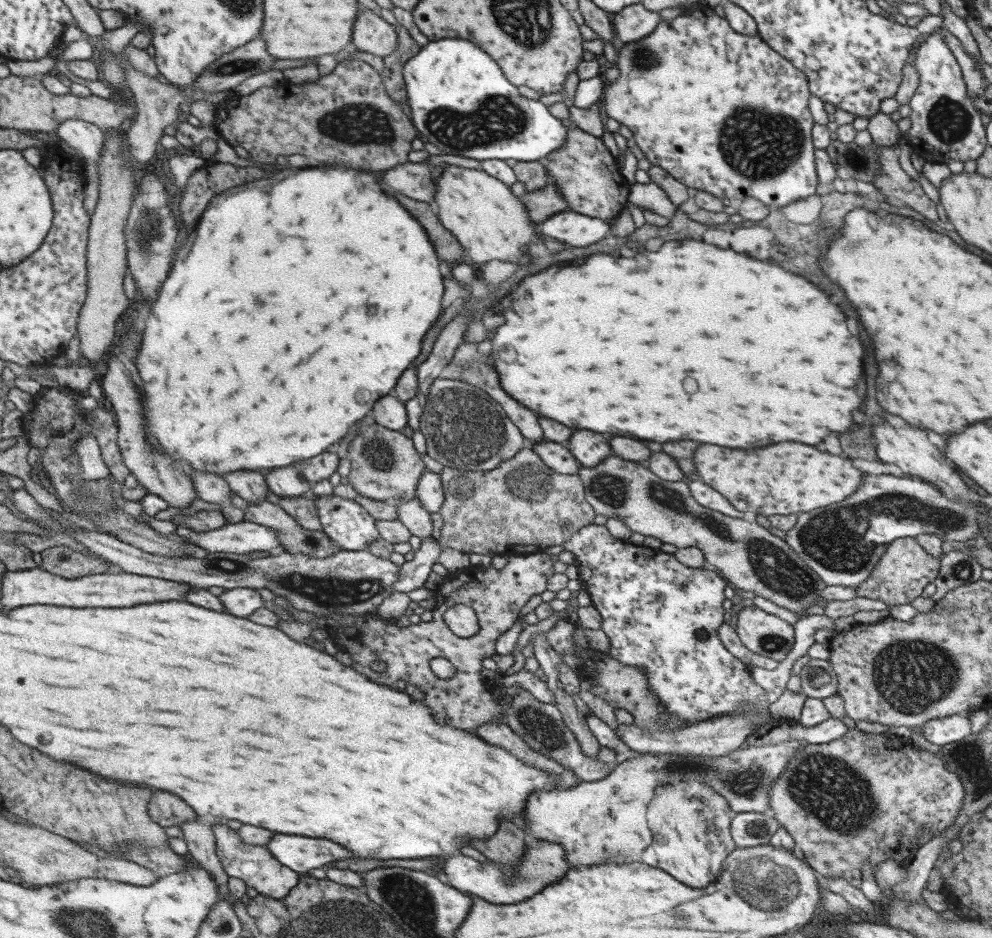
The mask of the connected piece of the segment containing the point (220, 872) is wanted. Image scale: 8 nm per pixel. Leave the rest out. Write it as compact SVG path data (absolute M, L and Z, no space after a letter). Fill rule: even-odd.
M195 819L195 821L181 825L181 831L195 863L205 867L210 871L210 874L214 875L214 880L218 882L218 893L221 899L230 896L229 881L231 876L217 856L217 848L215 848L217 844L215 844L215 834L211 824L199 824Z

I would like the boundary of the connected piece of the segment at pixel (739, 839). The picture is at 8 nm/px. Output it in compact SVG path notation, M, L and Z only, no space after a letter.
M737 813L730 821L730 835L737 847L768 844L776 829L776 824L768 822L767 818L759 813Z

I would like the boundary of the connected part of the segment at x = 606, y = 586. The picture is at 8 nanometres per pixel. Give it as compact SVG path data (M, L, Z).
M589 523L583 525L574 532L569 540L563 543L564 550L571 552L574 556L574 566L578 569L578 580L580 586L588 594L590 604L595 607L595 610L600 614L601 622L600 629L607 635L610 642L610 649L607 654L611 655L616 661L622 662L624 665L634 666L641 669L645 678L647 678L647 686L651 690L651 696L655 696L655 700L659 702L661 708L665 710L663 715L659 715L658 721L663 722L669 718L681 718L684 721L705 721L711 718L721 718L721 716L735 716L735 714L755 714L757 716L756 728L759 726L766 727L771 720L764 722L764 717L770 717L768 712L767 695L765 691L753 682L749 671L739 659L735 658L718 639L717 633L720 624L723 623L723 588L727 582L723 577L715 573L715 569L710 567L704 568L689 568L683 566L671 553L663 553L658 549L651 549L643 545L634 545L624 539L616 539L608 533L608 530L603 525Z

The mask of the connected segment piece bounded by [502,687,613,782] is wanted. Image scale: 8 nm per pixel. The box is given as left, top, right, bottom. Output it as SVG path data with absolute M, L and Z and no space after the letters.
M519 688L519 693L512 697L511 703L502 715L502 720L519 736L533 752L539 752L543 756L552 758L561 766L568 768L581 781L593 782L596 779L605 778L613 767L595 757L588 757L581 752L577 740L573 738L573 733L562 720L559 710L553 704L547 704L537 701L535 697L527 693L524 689Z

